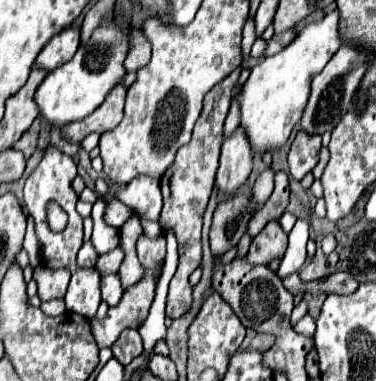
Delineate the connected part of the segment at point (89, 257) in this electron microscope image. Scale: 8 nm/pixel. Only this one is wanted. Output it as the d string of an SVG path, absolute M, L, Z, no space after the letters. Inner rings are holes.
M84 241L82 249L80 249L80 253L78 253L78 263L80 263L80 267L94 267L96 259L98 259L98 253L96 253L94 245L92 245L90 241Z

